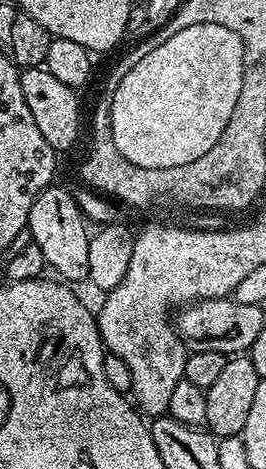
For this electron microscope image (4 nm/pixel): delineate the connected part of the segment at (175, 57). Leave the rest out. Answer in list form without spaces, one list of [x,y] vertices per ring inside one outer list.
[[[201,23],[185,27],[185,31],[177,31],[173,39],[149,51],[145,59],[137,59],[133,71],[125,74],[114,86],[115,94],[109,104],[111,142],[124,159],[137,167],[181,167],[185,163],[193,163],[193,159],[201,159],[201,155],[221,139],[221,131],[225,131],[225,123],[229,123],[233,107],[237,107],[244,72],[243,41],[229,31],[229,27]]]

